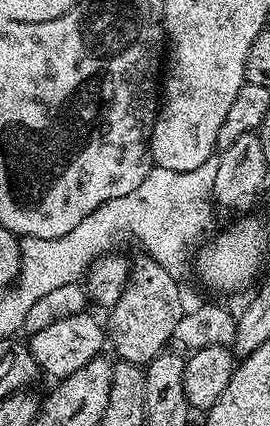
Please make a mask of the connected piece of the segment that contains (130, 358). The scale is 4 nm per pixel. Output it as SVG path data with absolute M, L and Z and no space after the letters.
M141 255L141 258L134 260L131 265L129 281L126 283L125 290L121 294L121 298L108 310L109 325L107 321L107 337L117 348L117 357L122 361L131 363L132 365L146 366L150 361L156 359L160 353L166 348L167 343L173 339L173 332L176 324L187 312L187 305L181 298L181 289L177 286L178 278L174 274L168 273L166 269L159 263L155 263L153 258L148 255Z

